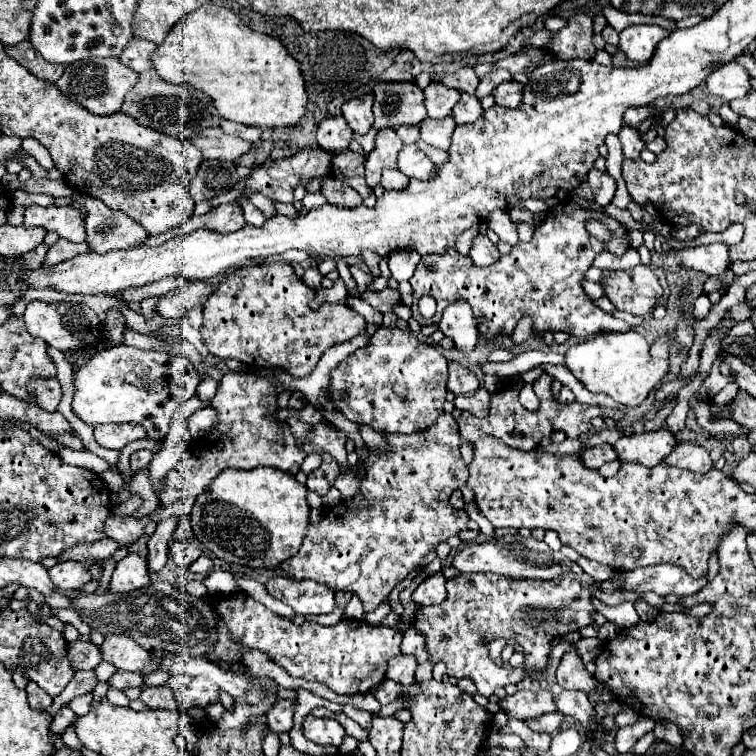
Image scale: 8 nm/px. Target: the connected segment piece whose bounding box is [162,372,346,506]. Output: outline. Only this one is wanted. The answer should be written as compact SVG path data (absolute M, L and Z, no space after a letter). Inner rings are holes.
M228 372L220 380L216 396L210 400L210 406L218 412L216 426L212 426L198 442L198 448L196 444L194 448L188 448L178 464L166 474L162 502L170 506L180 498L196 498L206 490L206 484L210 484L218 472L226 468L252 470L258 466L272 466L288 474L298 474L302 460L312 452L330 452L336 460L346 460L346 434L324 424L314 424L310 438L300 440L292 434L288 422L280 422L274 416L278 410L276 400L276 386L266 376L250 372Z

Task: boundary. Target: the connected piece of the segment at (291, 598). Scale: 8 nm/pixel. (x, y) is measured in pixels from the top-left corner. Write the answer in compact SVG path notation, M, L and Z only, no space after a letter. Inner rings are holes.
M276 576L266 584L268 594L288 604L296 614L328 614L336 610L334 592L326 590L326 586L318 586L318 582L294 580Z

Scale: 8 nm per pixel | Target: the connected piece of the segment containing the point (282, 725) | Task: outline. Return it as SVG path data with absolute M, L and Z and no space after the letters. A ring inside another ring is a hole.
M286 700L274 702L266 714L266 730L272 734L290 732L292 714L294 714L294 706L290 706L290 702L286 702Z

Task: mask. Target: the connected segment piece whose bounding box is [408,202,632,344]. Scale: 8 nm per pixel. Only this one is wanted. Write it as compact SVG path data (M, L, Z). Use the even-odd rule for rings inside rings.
M558 202L558 204L554 204L548 210L546 220L534 230L530 242L518 242L518 244L514 244L512 250L510 250L510 254L502 256L492 266L476 266L470 256L462 256L456 248L446 250L442 256L438 256L438 254L422 256L422 260L418 262L418 266L414 270L414 276L408 280L410 286L414 288L414 302L410 306L412 318L416 318L420 322L420 326L428 326L428 324L432 324L432 320L434 320L434 324L438 324L438 318L442 316L442 310L446 306L450 306L456 300L466 300L470 304L472 312L474 312L476 328L480 330L480 338L482 338L484 344L494 342L498 336L510 336L524 314L532 316L532 320L534 320L532 328L534 328L536 338L542 338L544 332L560 332L560 330L568 332L570 336L576 336L576 338L588 338L588 336L596 336L600 332L628 332L628 330L632 330L630 324L626 324L623 320L616 319L612 314L606 314L604 310L600 310L598 306L594 306L592 300L588 298L588 294L580 286L580 282L584 280L584 272L590 268L592 260L602 250L608 250L608 252L612 252L616 256L622 256L628 250L626 230L622 228L620 222L608 218L606 214L596 214L596 218L610 228L612 240L606 242L606 244L600 242L600 240L594 240L586 232L586 228L584 228L584 222L588 218L592 218L592 216L594 214L588 212L588 210L578 210L578 206L574 206L574 202ZM428 264L434 266L434 272L426 272ZM424 294L432 296L438 302L438 312L430 320L424 320L420 316L420 312L418 312L418 300Z

